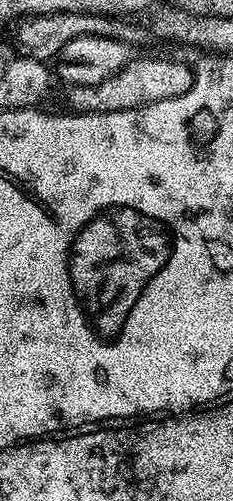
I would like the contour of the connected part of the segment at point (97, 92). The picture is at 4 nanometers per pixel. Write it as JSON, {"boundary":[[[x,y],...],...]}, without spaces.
{"boundary":[[[166,55],[144,57],[131,61],[118,73],[104,79],[99,85],[76,85],[70,90],[71,101],[76,110],[88,113],[112,113],[122,109],[136,109],[138,105],[148,105],[161,99],[173,99],[185,95],[195,82],[192,66],[171,62]]]}

